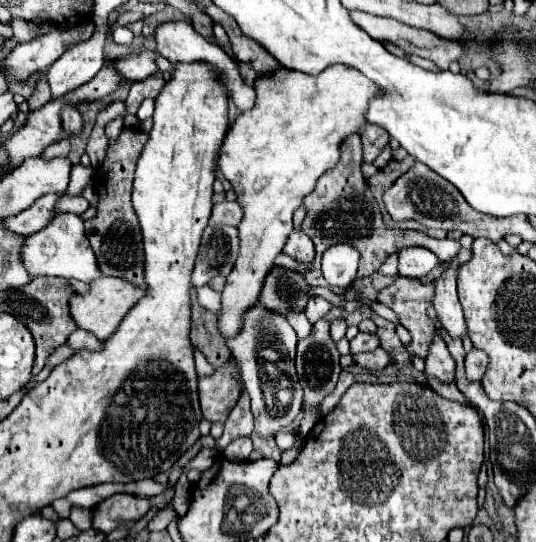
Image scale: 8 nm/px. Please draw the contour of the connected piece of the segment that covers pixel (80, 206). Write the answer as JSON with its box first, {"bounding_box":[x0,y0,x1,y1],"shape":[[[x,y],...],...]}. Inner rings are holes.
{"bounding_box":[53,195,89,217],"shape":[[[59,195],[57,199],[57,207],[53,207],[53,217],[59,213],[75,213],[75,215],[83,215],[83,211],[89,207],[89,201],[83,195]]]}

